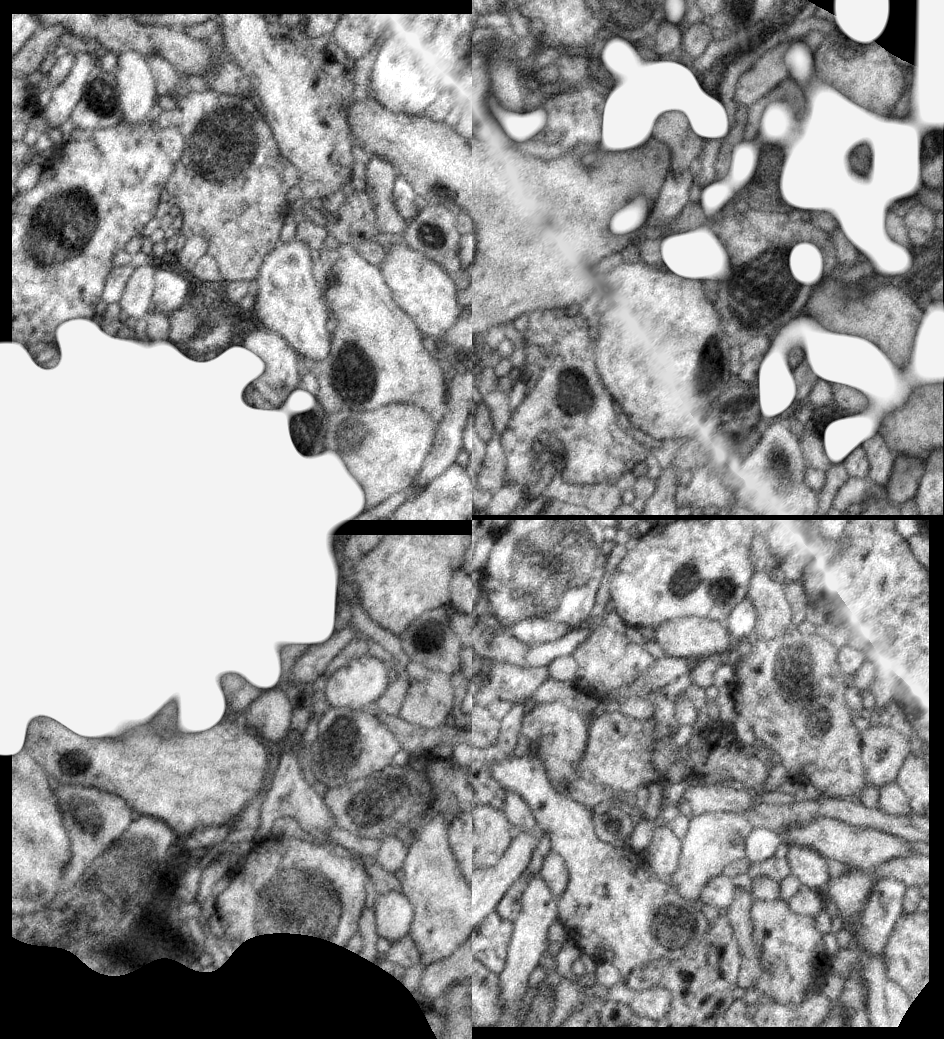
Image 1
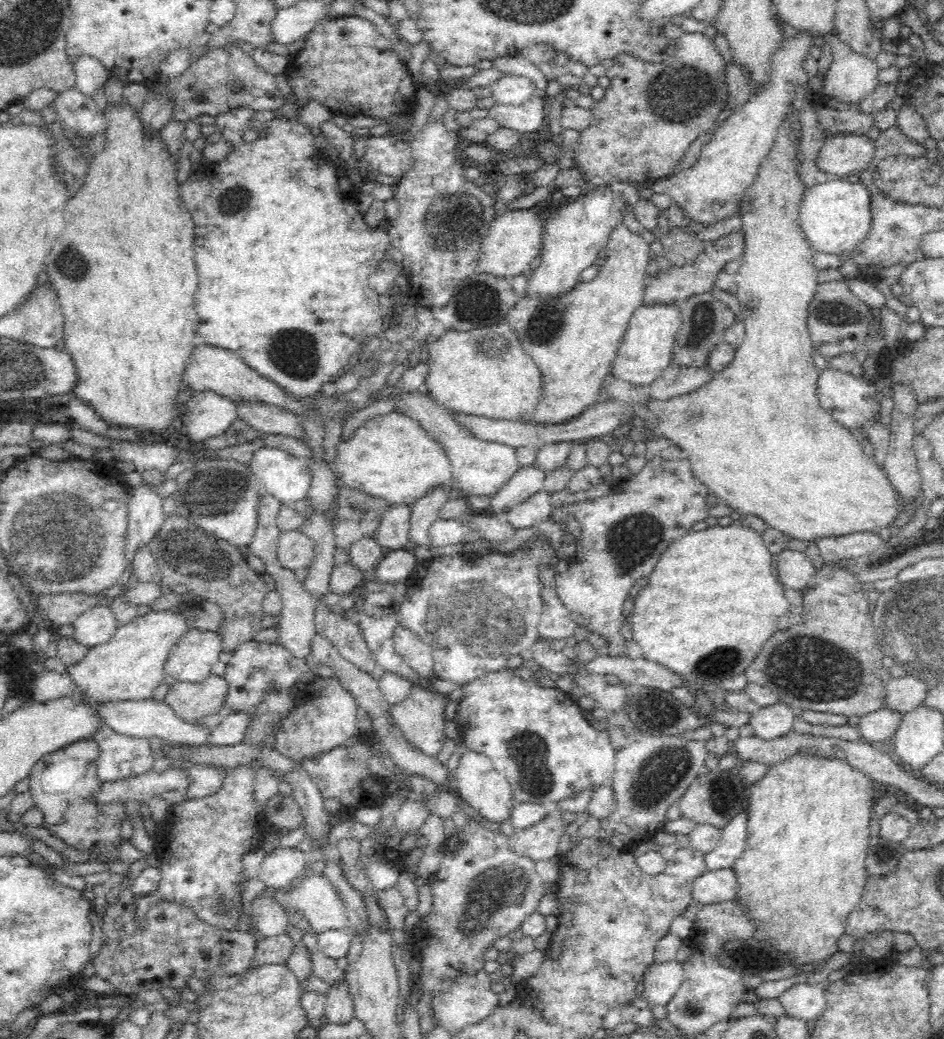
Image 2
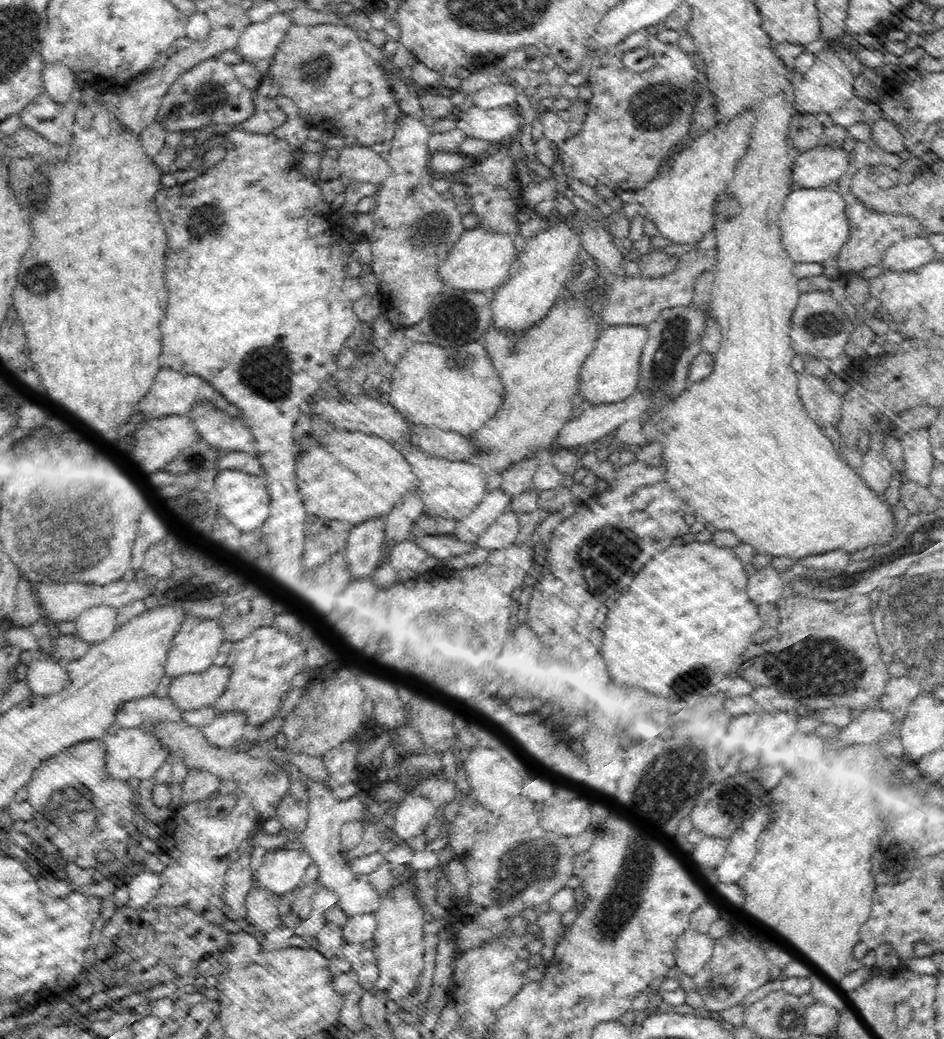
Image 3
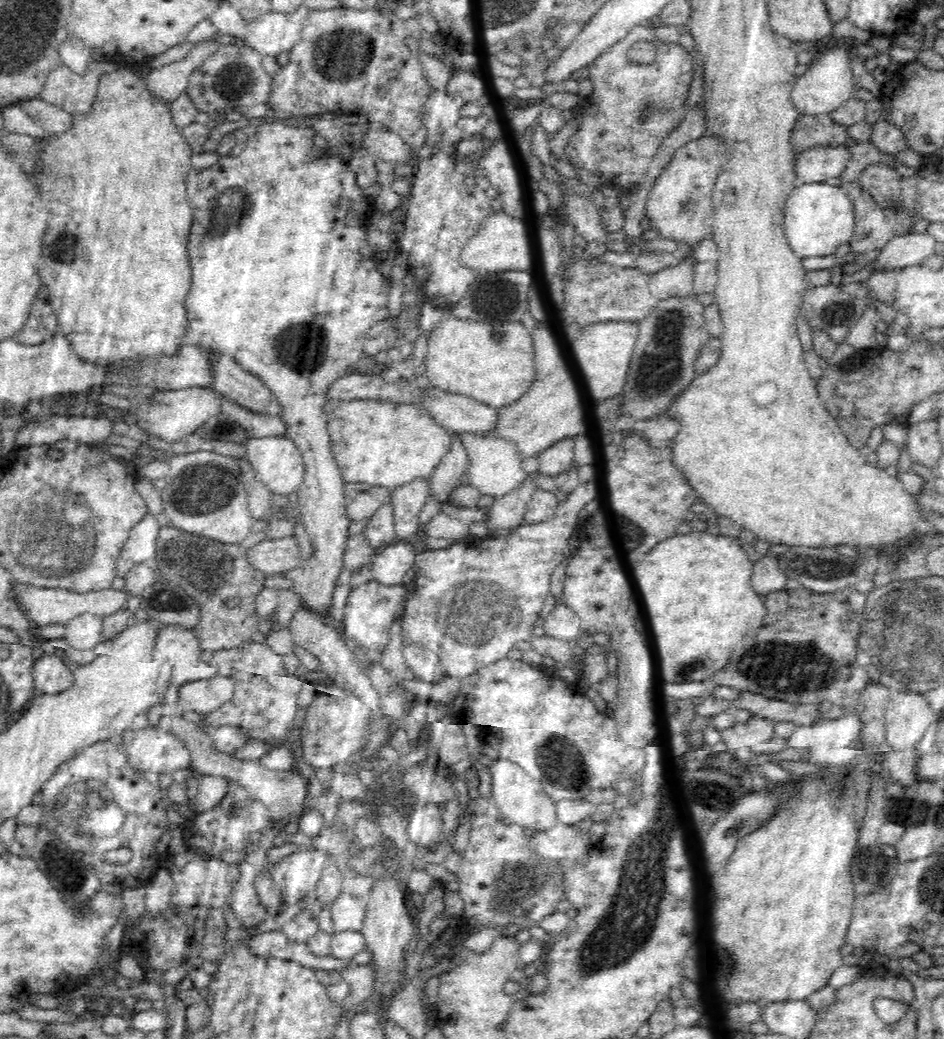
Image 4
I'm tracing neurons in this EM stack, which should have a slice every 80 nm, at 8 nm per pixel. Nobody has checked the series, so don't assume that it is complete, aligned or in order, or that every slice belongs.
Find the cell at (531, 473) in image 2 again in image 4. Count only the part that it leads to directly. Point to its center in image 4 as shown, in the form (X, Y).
(506, 514)

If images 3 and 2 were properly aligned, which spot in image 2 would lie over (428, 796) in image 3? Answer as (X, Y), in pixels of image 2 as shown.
(422, 803)

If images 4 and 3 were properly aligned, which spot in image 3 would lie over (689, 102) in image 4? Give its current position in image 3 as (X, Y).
(688, 109)

